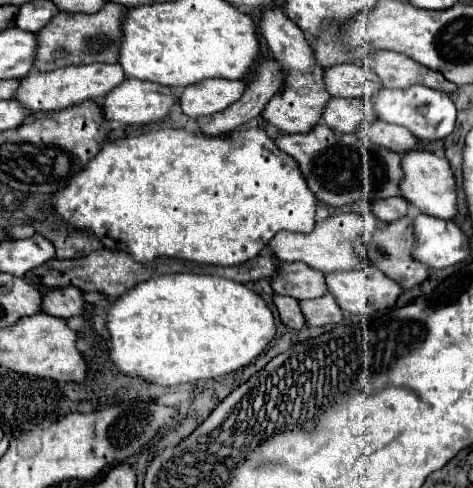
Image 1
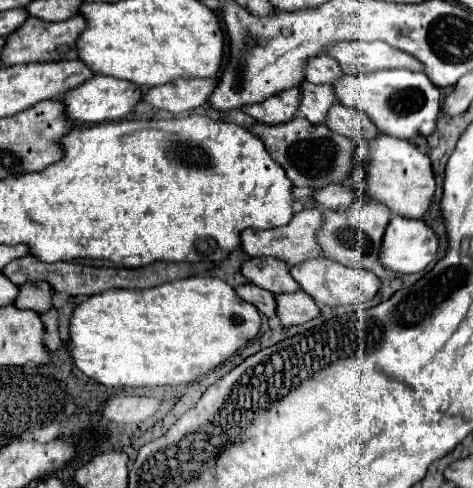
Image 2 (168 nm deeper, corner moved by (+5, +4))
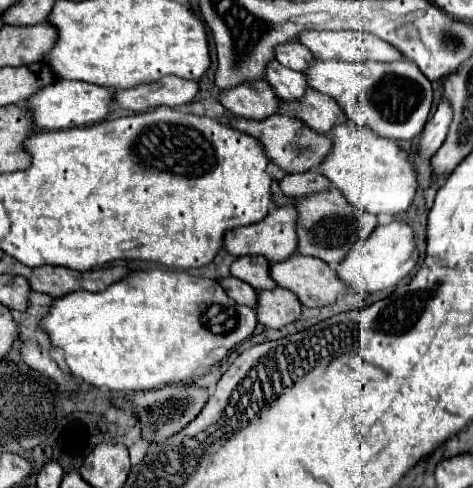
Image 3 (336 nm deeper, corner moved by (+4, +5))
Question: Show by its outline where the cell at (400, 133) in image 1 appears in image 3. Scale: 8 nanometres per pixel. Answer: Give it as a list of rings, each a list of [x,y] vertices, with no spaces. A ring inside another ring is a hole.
[[[307,90],[303,98],[299,98],[297,102],[285,102],[281,100],[281,112],[291,114],[293,118],[301,118],[301,122],[305,126],[309,126],[315,132],[327,134],[333,126],[347,122],[347,116],[343,114],[343,110],[339,108],[339,104],[329,98],[327,94],[321,94],[317,90]]]

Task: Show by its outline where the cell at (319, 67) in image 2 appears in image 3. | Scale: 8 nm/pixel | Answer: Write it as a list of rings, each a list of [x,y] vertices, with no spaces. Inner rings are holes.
[[[285,42],[285,44],[277,46],[275,60],[297,72],[307,70],[309,62],[315,62],[315,58],[309,54],[309,50],[305,50],[305,46],[301,46],[299,42]]]

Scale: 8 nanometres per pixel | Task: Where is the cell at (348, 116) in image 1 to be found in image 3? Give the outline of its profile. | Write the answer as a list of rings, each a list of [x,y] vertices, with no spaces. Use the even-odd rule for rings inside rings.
[[[271,60],[263,72],[263,80],[273,88],[273,92],[283,100],[297,100],[309,88],[305,76],[291,68],[281,66],[277,60]]]

